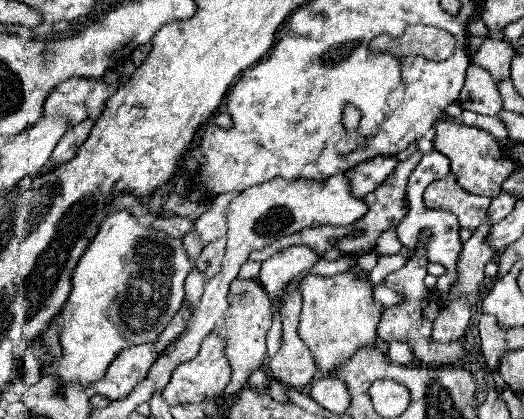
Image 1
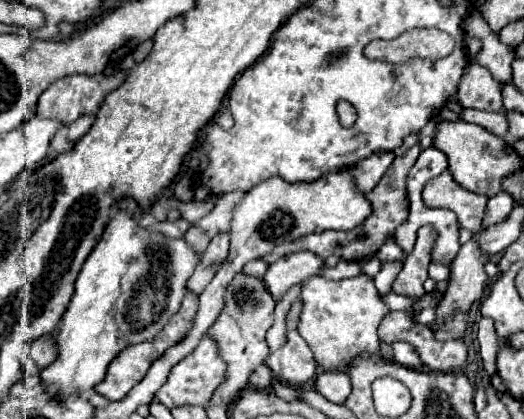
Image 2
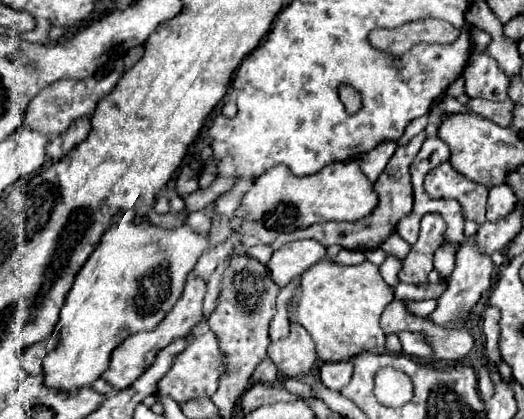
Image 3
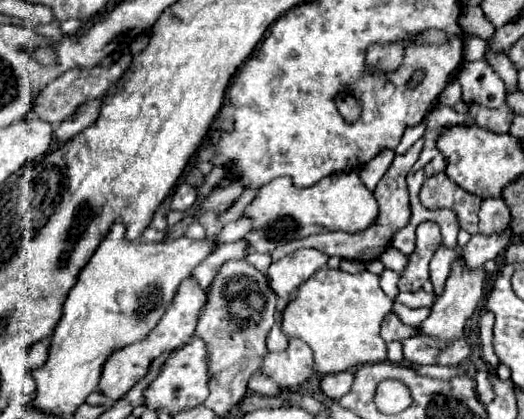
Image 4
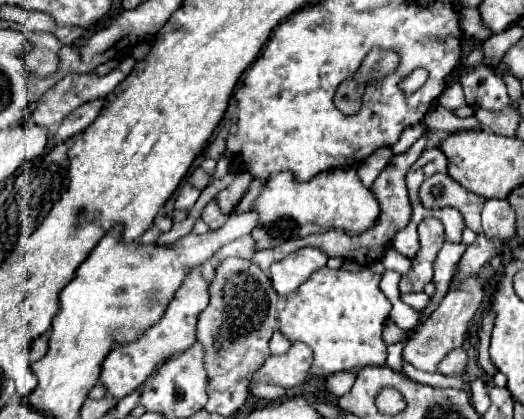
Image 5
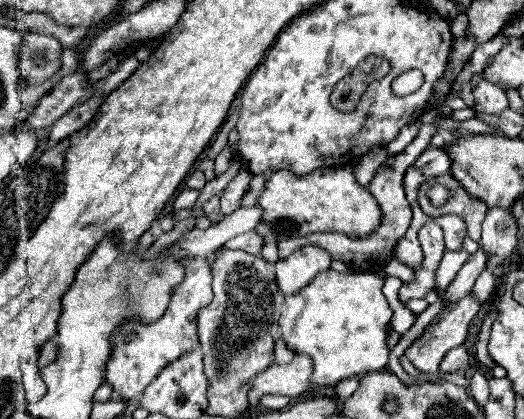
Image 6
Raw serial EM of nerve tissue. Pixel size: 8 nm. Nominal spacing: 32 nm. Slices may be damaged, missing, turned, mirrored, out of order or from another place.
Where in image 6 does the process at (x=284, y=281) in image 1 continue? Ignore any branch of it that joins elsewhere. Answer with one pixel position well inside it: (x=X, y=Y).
(x=292, y=275)

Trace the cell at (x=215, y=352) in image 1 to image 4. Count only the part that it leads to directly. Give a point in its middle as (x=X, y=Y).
(x=182, y=384)

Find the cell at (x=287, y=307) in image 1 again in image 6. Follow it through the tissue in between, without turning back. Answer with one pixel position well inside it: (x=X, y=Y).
(x=293, y=381)

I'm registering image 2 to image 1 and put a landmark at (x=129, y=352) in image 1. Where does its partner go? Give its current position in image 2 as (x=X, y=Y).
(x=129, y=353)

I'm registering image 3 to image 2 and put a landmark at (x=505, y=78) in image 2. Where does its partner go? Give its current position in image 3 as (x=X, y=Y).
(x=510, y=69)

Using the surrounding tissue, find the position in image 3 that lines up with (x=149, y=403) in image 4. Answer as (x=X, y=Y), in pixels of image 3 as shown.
(x=158, y=395)

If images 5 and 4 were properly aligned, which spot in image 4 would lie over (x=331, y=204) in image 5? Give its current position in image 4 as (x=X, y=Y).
(x=335, y=206)

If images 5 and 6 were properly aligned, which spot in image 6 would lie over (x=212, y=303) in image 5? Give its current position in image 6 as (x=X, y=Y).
(x=216, y=300)

